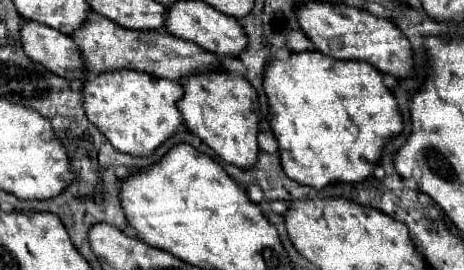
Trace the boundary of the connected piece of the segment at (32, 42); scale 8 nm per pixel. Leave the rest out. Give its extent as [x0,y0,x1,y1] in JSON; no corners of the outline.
[19,18,85,80]

